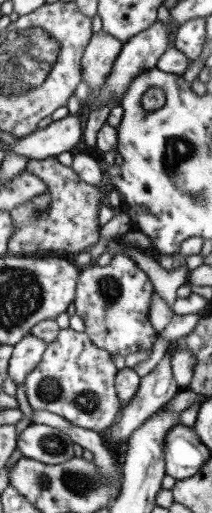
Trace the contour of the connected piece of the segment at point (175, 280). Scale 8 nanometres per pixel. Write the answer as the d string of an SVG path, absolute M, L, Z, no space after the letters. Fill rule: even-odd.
M119 244L109 248L117 254L125 254L126 257L133 259L137 267L147 275L158 300L164 302L169 310L172 309L177 288L186 282L187 268L179 266L175 271L162 269L156 261L135 247Z

